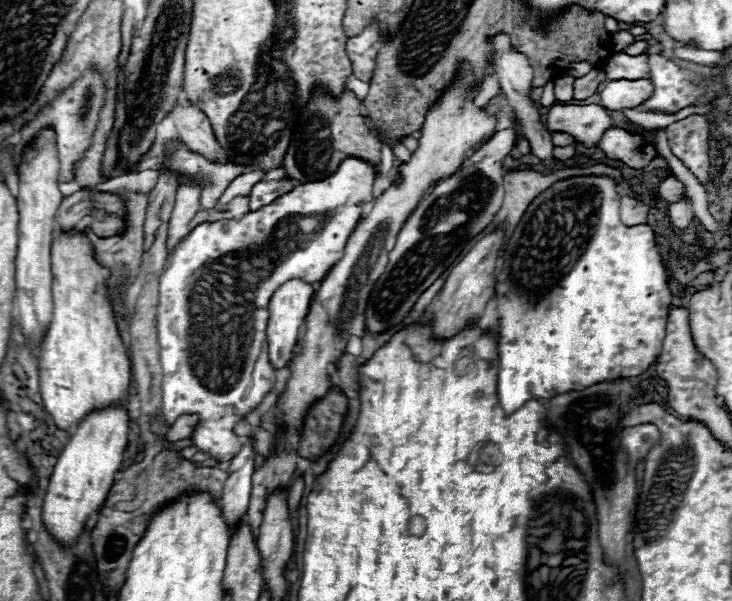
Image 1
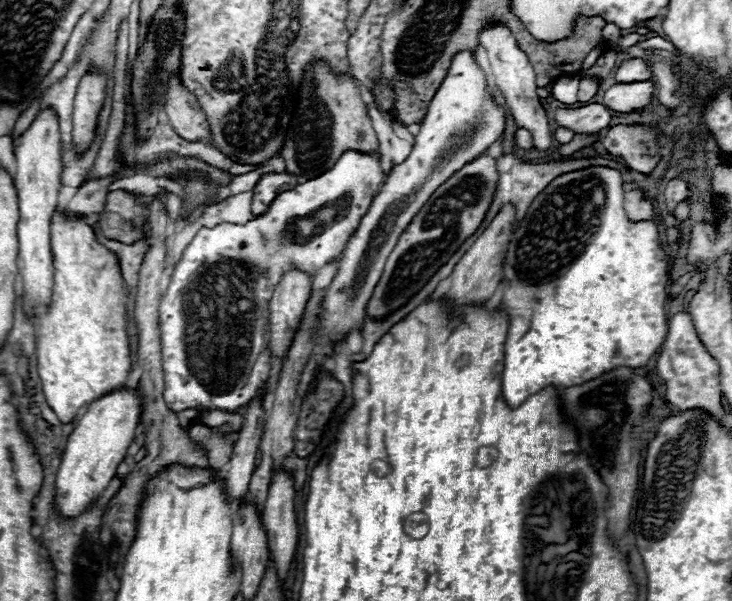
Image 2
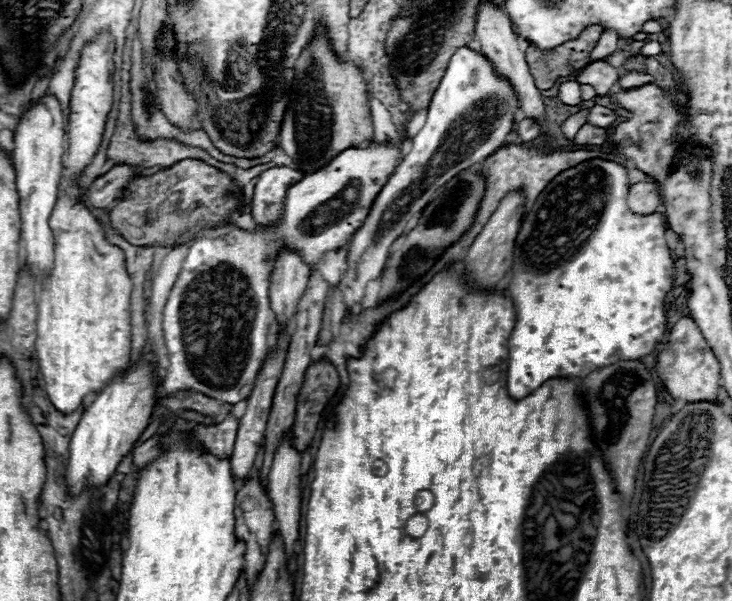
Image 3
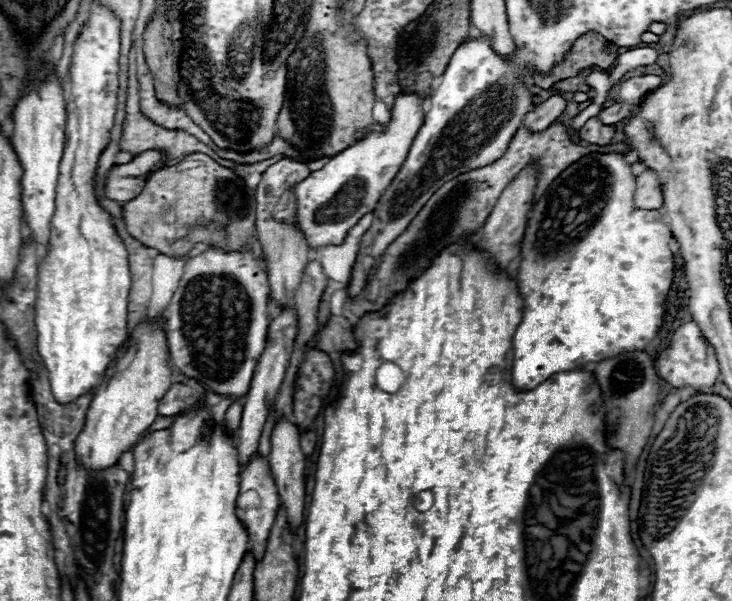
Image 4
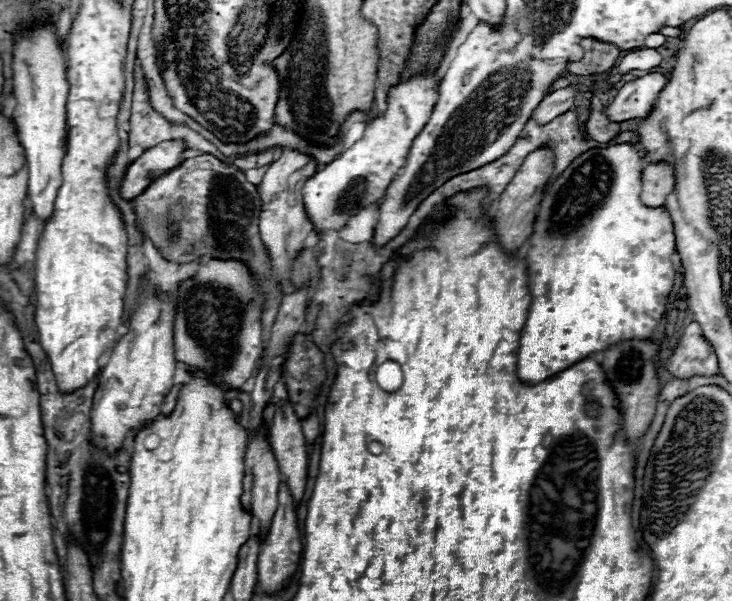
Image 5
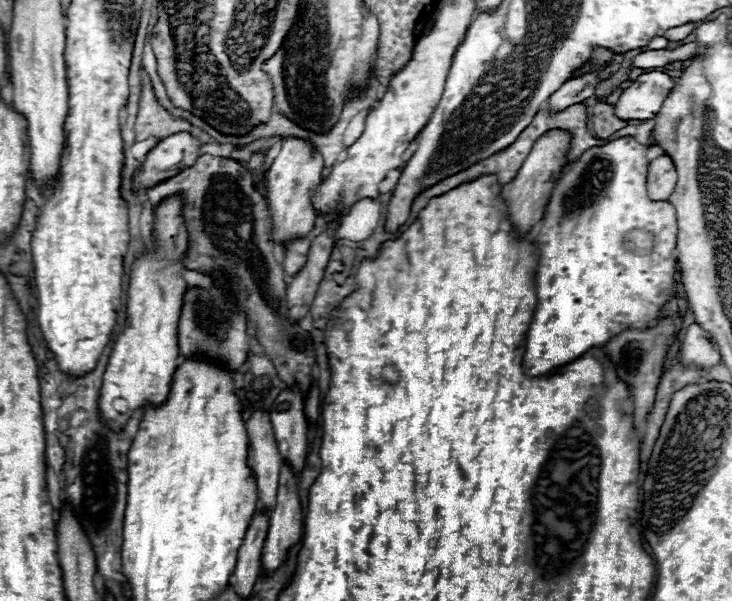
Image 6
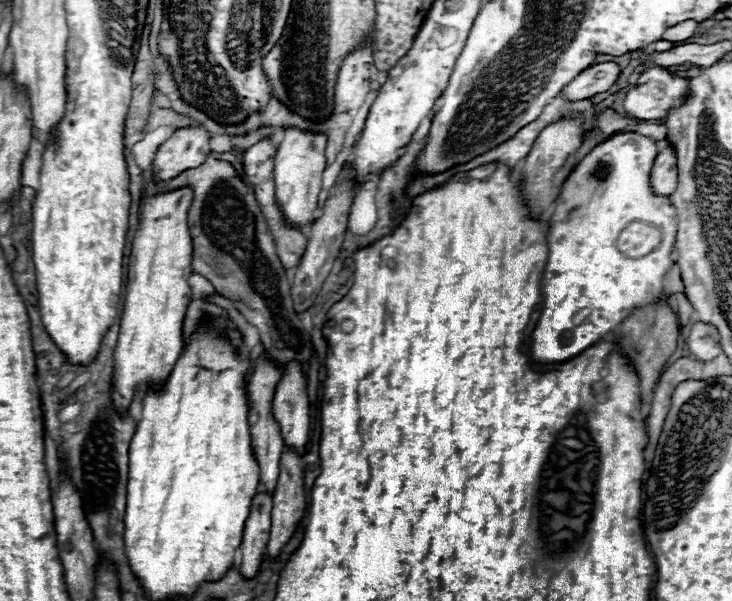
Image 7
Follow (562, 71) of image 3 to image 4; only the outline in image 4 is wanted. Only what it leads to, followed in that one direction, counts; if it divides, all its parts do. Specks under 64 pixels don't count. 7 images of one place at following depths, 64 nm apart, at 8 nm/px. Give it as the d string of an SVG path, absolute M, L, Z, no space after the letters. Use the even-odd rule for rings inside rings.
M588 32L584 36L580 36L574 46L572 52L566 56L564 62L556 64L552 74L548 76L536 76L534 82L538 88L550 88L554 86L558 80L576 76L584 70L592 70L592 68L602 68L608 70L614 60L618 56L618 46L616 44L608 44L600 34L596 32Z

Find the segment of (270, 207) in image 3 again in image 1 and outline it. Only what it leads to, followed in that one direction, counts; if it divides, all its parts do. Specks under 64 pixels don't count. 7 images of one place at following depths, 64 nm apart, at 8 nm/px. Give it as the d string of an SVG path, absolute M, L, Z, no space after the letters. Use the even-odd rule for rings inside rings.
M292 178L282 180L262 180L258 182L250 192L250 210L258 210L270 202L274 202L278 196L290 192L294 188Z

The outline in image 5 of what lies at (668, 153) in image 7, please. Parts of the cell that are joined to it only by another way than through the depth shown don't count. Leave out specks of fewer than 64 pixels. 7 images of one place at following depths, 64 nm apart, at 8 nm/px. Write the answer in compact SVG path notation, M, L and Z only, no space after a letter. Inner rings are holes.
M666 162L648 164L642 172L642 202L646 206L664 206L666 196L674 190L674 168Z

